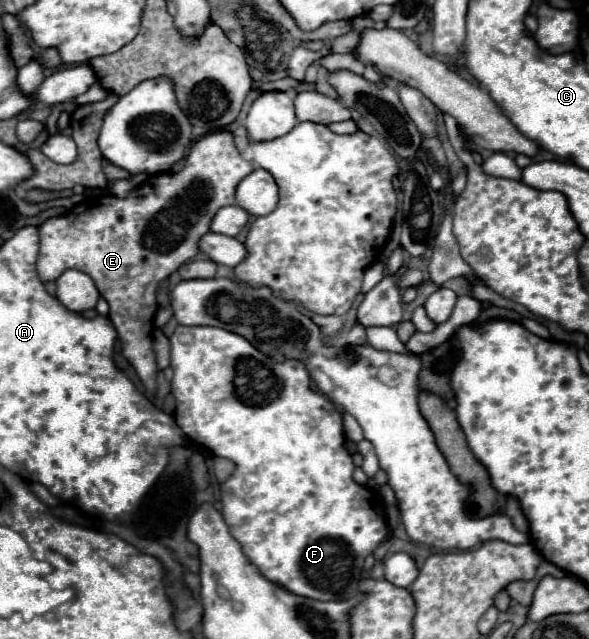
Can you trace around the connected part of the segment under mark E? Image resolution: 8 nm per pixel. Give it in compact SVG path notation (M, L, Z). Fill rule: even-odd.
M216 131L200 137L192 151L184 159L184 167L178 173L158 173L150 175L142 185L132 189L124 199L116 195L92 197L76 205L68 215L52 217L38 227L40 233L40 253L36 261L36 271L42 281L56 281L66 269L78 269L90 275L102 297L110 305L110 321L118 331L122 343L122 355L134 365L138 377L142 379L146 393L156 393L156 355L152 351L152 329L156 313L156 289L162 279L168 279L182 263L200 253L198 243L210 231L210 223L220 207L236 203L238 183L254 171L254 163L242 159L234 145L234 135L228 131Z

